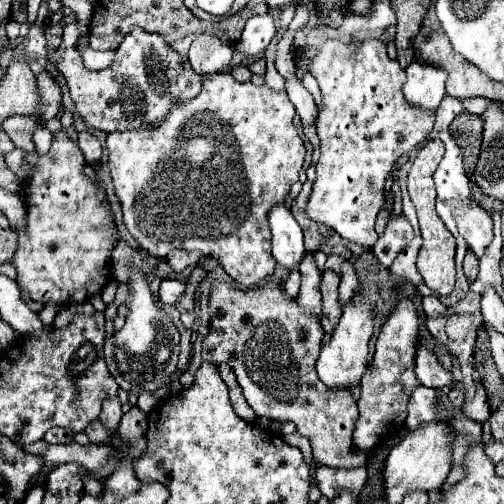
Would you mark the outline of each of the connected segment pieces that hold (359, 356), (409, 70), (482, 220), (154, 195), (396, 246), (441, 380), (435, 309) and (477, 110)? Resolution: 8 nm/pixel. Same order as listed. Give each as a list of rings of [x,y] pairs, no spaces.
[[[352,299],[344,305],[344,313],[340,317],[340,323],[336,325],[332,337],[328,343],[324,343],[320,357],[316,361],[318,377],[328,387],[350,387],[352,383],[358,383],[366,365],[368,365],[368,341],[372,337],[374,329],[374,311],[370,305],[364,305],[362,299]]]
[[[414,61],[406,67],[406,75],[408,79],[402,87],[404,97],[412,105],[436,111],[442,97],[446,95],[444,83],[448,79],[448,73],[444,73],[444,69],[436,65],[424,65]]]
[[[468,199],[462,201],[454,211],[458,231],[466,239],[468,247],[480,257],[482,251],[492,241],[492,217],[486,209],[478,205],[478,201]]]
[[[214,73],[214,75],[206,75],[202,79],[202,91],[186,101],[176,101],[172,103],[172,109],[168,111],[168,115],[162,119],[162,123],[158,125],[142,125],[134,131],[124,131],[124,133],[116,133],[116,135],[108,135],[106,139],[106,147],[108,147],[108,167],[110,167],[110,175],[112,175],[112,183],[114,183],[114,191],[122,203],[122,211],[124,211],[124,225],[130,231],[130,235],[138,241],[138,245],[148,251],[152,257],[160,257],[164,259],[166,253],[170,253],[172,249],[184,249],[184,251],[200,251],[208,257],[214,257],[220,261],[220,265],[224,267],[224,271],[238,281],[242,287],[254,287],[258,281],[270,277],[274,273],[276,261],[272,257],[272,237],[270,237],[270,227],[268,227],[268,209],[274,203],[284,203],[290,187],[298,181],[298,171],[304,165],[304,141],[298,133],[298,129],[294,127],[294,105],[288,99],[286,91],[274,91],[266,85],[254,85],[254,83],[238,83],[234,81],[234,77],[230,73]]]
[[[398,215],[388,221],[384,233],[378,237],[372,251],[384,267],[390,267],[398,251],[402,251],[412,241],[412,237],[414,237],[414,231],[410,221],[404,215]]]
[[[418,347],[416,353],[416,377],[420,379],[420,383],[424,387],[432,387],[432,389],[442,389],[446,385],[454,385],[456,379],[450,371],[446,371],[438,359],[426,349],[426,347]]]
[[[434,295],[432,297],[424,297],[422,299],[422,307],[424,307],[428,317],[440,317],[440,315],[444,315],[448,311],[448,307],[442,305],[442,301],[438,297],[434,297]]]
[[[470,97],[470,99],[462,99],[460,101],[464,105],[464,111],[468,113],[474,113],[474,115],[482,115],[486,105],[488,105],[488,99],[480,99],[480,97]]]

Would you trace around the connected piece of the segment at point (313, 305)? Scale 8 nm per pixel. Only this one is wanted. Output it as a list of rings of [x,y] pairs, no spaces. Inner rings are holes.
[[[308,251],[302,257],[298,269],[302,273],[302,287],[298,293],[300,305],[304,305],[304,309],[308,309],[310,313],[320,317],[320,299],[322,299],[322,295],[320,295],[320,271],[316,267],[312,251]]]

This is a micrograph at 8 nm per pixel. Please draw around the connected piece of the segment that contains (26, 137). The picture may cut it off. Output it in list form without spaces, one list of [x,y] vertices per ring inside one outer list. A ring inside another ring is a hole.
[[[8,117],[2,123],[2,131],[10,137],[10,141],[14,143],[14,147],[24,149],[24,151],[32,151],[34,143],[32,143],[32,131],[38,127],[38,119],[34,117]]]

